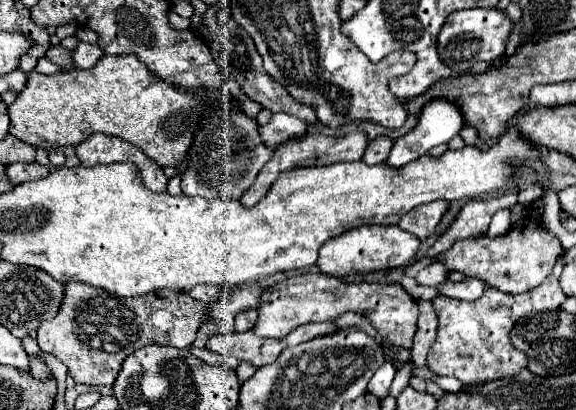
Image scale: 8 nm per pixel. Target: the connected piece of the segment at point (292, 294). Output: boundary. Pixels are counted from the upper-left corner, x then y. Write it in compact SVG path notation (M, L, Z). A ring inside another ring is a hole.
M295 274L279 282L273 290L263 296L259 318L253 332L257 336L283 340L293 328L309 322L331 322L345 312L363 314L381 336L383 348L411 348L417 332L419 304L413 300L401 284L369 284L369 282L343 282L325 274Z

